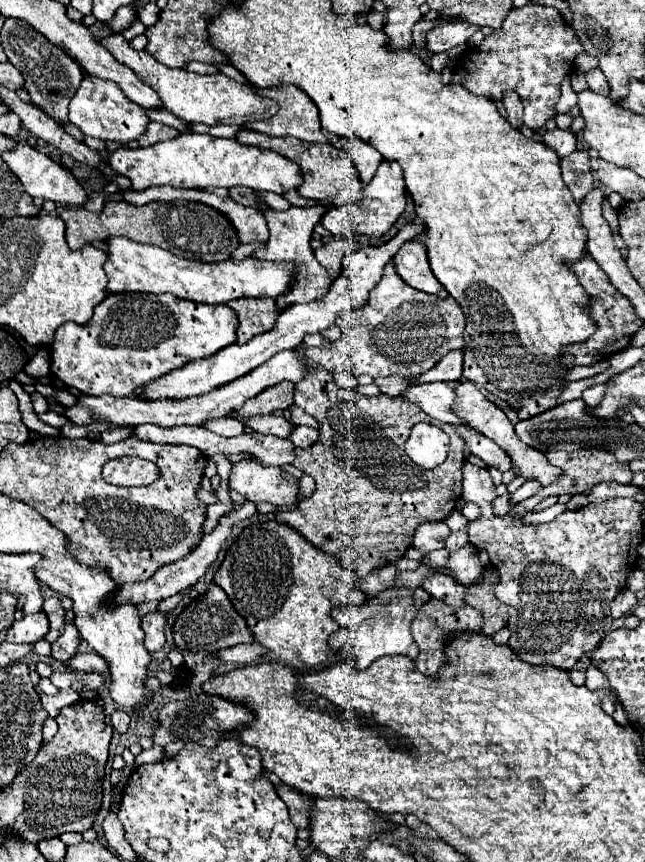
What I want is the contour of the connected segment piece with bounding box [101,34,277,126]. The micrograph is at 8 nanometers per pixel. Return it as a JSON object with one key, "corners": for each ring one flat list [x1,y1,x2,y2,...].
{"corners":[[111,34,105,40,101,40,101,44,109,52,113,52,113,56,119,62,129,66,145,84,149,84,159,94,165,110,169,110,171,114,175,114,191,124,197,124,197,122,209,124,209,126,249,124,253,120,265,120,265,118,271,118,277,114,277,102,257,94,251,84,235,82,233,78,229,78,225,74,203,76,203,74,193,74,193,72,179,70,179,68,169,68,165,64,159,64,149,52,133,50,121,34]]}

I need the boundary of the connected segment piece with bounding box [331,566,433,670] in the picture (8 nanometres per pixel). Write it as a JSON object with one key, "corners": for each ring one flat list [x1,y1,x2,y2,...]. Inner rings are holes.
{"corners":[[419,566,417,570,409,570,409,572,397,572,397,584,393,584,389,592,379,592,377,596,367,598,365,604,361,606,341,606,331,610,333,620,341,628,351,628,355,632,355,642,345,648,345,654,353,654,357,658,359,670,369,668,373,660,387,654,403,654,409,658,417,658,419,648,411,634,411,622,415,618,415,614,411,614,411,600,413,600,413,592,421,586,423,578,429,574,433,574,433,570,427,566],[379,610,383,610,383,615,379,615]]}

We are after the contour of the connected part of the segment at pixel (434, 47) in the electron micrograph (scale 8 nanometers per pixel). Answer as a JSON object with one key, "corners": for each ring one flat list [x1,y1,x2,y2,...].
{"corners":[[465,22,439,24,427,32,427,48,431,52,447,52,453,46,465,44,477,30,479,26,465,24]]}

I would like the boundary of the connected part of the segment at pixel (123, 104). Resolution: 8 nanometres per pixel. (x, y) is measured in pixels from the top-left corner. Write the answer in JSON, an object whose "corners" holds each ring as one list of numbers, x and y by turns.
{"corners":[[85,76,81,82,79,92,73,96,69,104,69,121,77,126,85,136,93,136,99,140,113,140,113,142,135,142,139,140,147,124,151,122,141,106,131,102,117,84,111,80,103,80,97,76]]}

